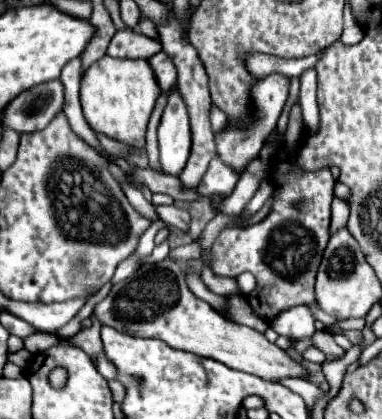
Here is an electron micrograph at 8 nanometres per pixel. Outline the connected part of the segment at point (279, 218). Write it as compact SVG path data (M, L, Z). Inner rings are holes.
M295 104L291 108L291 116L289 116L289 126L285 132L285 146L283 150L277 154L277 164L275 164L275 182L277 186L277 196L275 196L275 204L269 212L269 216L249 228L229 228L223 230L217 240L211 246L211 270L217 276L227 276L227 278L237 278L241 272L251 272L257 280L255 290L247 296L247 304L251 306L253 314L273 322L281 312L293 308L293 306L301 306L301 304L311 304L315 302L315 276L317 276L317 268L319 262L323 258L323 250L329 242L329 224L331 224L331 200L333 200L333 176L329 172L329 168L317 170L317 172L305 172L297 166L295 162L295 152L301 140L301 136L305 134L305 126L303 126L303 118L301 118L301 108L299 104Z

